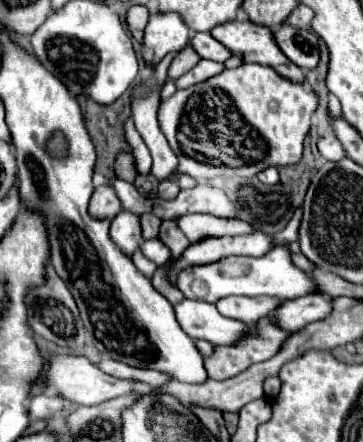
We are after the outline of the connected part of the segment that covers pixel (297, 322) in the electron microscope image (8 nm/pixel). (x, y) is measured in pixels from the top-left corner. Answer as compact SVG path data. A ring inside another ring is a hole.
M305 295L301 299L283 301L273 315L273 323L283 331L295 333L307 323L325 319L331 313L331 301L321 295Z

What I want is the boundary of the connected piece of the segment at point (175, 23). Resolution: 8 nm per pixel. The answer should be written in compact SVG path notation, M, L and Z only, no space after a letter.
M151 13L145 29L143 57L147 63L159 63L169 51L179 51L187 43L187 27L177 13Z

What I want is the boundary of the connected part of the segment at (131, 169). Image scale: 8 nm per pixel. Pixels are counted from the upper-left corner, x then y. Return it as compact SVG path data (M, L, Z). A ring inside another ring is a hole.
M120 153L114 164L115 175L128 182L134 182L137 171L135 168L134 157L132 153Z

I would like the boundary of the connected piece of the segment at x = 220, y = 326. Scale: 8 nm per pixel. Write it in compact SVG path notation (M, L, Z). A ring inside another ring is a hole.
M183 299L173 309L187 335L193 339L205 339L213 345L233 345L253 333L253 327L219 315L213 303Z

